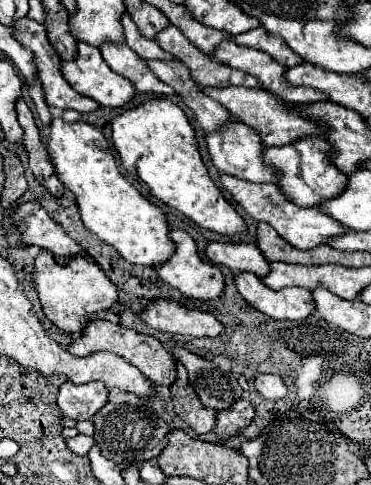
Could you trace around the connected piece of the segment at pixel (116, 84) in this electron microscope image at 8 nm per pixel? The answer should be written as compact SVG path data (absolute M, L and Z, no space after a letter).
M79 43L75 61L63 63L63 75L77 93L105 107L123 107L137 93L129 79L113 73L99 55L99 49L87 43Z

